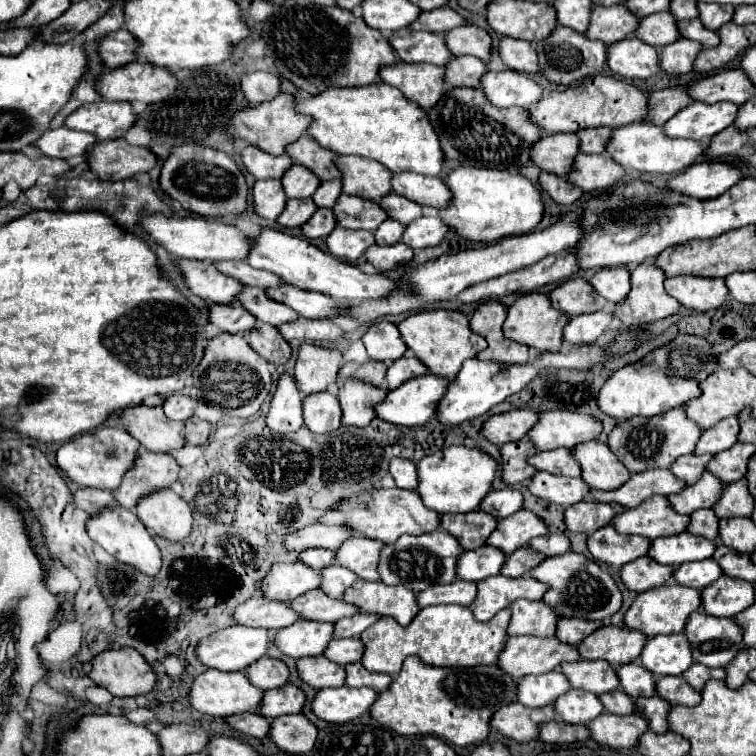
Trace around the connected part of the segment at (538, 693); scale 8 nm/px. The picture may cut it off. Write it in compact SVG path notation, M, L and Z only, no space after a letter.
M557 670L539 676L529 674L517 682L517 702L529 708L541 708L541 706L549 706L557 696L565 694L567 690L569 690L569 682Z

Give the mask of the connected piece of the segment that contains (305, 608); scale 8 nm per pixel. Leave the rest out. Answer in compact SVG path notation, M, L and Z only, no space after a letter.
M309 590L291 600L289 606L299 614L299 618L315 622L337 622L345 616L353 616L359 612L357 608L351 608L351 604L345 604L343 600L333 600L325 596L321 590Z

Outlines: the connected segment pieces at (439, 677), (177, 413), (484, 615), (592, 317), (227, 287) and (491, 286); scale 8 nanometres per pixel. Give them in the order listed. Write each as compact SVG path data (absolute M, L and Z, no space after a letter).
M415 656L405 658L401 672L391 680L385 692L379 692L377 700L369 708L369 714L375 722L399 736L437 736L453 746L471 746L479 744L489 734L489 716L503 704L513 702L515 682L505 676L497 666L473 666L473 668L433 668L419 664Z
M171 394L163 402L163 412L169 420L187 420L193 414L195 402L185 394Z
M491 576L487 580L477 582L477 596L471 604L471 612L475 620L487 622L499 610L509 608L513 600L527 598L527 600L541 600L547 586L537 582L529 576L521 578L505 578L505 576Z
M609 308L591 314L571 316L569 324L565 326L563 338L569 344L593 344L607 330L611 320L613 320L613 312Z
M175 260L181 270L185 286L199 298L215 304L229 304L235 300L237 292L243 288L239 280L233 280L217 272L211 262L203 260Z
M573 254L547 256L529 268L521 268L515 272L473 284L465 288L463 292L459 292L457 298L459 302L481 302L481 300L499 298L505 294L515 294L515 292L521 292L521 294L533 292L545 284L563 282L577 272L579 268L577 268L577 260Z

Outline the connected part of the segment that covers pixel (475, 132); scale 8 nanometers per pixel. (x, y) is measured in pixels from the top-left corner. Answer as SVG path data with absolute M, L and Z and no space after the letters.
M453 88L453 90L445 92L443 98L433 108L427 110L427 116L433 124L433 130L439 136L445 158L457 160L461 166L519 172L529 162L529 150L531 150L533 142L539 140L539 128L535 124L531 124L525 108L495 108L493 104L489 104L489 100L485 100L485 96L479 88Z

